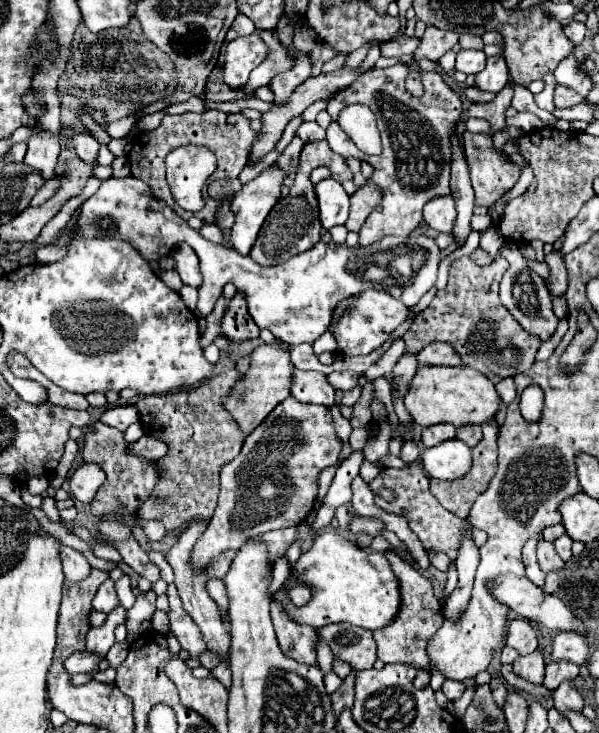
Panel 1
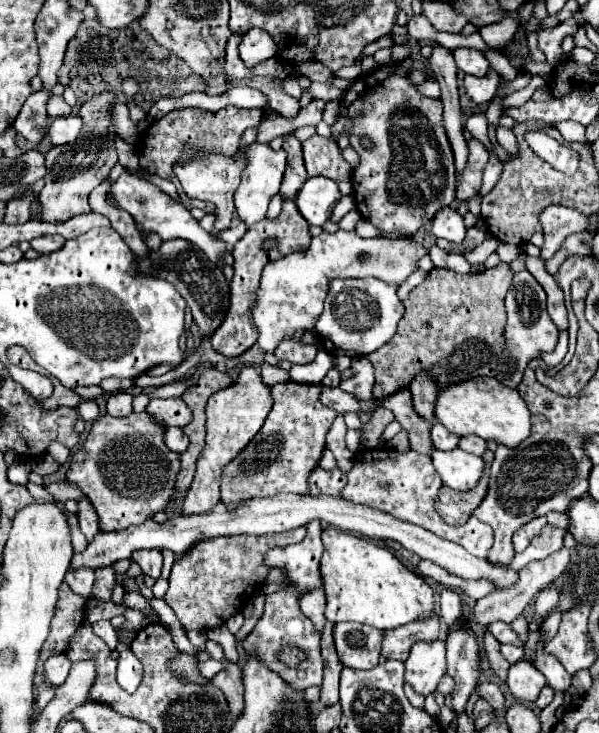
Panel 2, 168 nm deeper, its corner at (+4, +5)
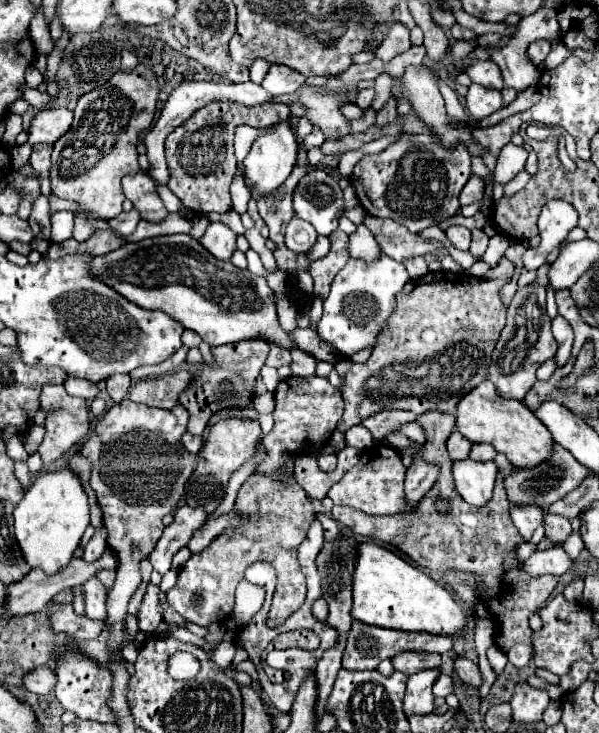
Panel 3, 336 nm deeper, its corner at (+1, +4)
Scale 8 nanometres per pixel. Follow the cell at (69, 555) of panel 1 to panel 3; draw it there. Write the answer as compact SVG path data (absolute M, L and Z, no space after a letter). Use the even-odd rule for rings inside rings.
M89 578L83 584L83 594L85 594L85 616L91 620L99 620L105 622L107 620L107 588L97 580L97 578Z

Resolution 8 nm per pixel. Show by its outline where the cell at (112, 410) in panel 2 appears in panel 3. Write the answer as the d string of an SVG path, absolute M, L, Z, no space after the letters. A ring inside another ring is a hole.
M117 374L117 376L111 376L107 380L107 394L115 400L115 402L121 402L123 398L127 398L127 392L131 388L131 378L129 374Z

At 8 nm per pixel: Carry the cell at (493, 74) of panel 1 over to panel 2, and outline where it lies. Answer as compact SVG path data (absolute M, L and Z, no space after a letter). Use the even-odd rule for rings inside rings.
M492 67L484 77L474 77L474 75L464 77L466 93L474 103L488 103L496 95L498 83L500 83L500 75Z

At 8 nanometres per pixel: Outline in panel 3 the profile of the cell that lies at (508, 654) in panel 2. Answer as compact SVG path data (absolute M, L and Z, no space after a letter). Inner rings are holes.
M515 644L515 646L509 648L507 658L517 668L523 668L523 666L527 666L531 662L531 646L529 644Z

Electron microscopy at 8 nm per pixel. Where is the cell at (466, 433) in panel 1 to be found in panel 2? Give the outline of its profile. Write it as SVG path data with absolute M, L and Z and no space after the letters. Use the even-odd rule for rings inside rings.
M466 435L466 437L460 437L460 443L458 443L460 449L468 451L468 453L474 453L474 455L482 455L486 451L486 441L478 435Z

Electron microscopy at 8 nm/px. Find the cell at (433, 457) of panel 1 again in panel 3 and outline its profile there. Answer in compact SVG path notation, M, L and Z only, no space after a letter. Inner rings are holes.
M461 460L453 464L453 476L455 476L457 492L461 494L461 498L471 506L481 508L493 496L497 466L495 462Z

